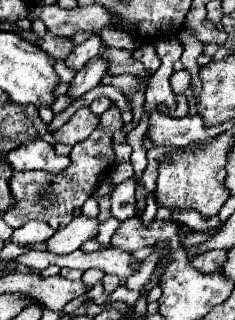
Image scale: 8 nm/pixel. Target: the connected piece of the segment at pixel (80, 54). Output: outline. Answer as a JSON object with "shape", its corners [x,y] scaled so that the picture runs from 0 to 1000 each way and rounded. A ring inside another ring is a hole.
{"shape":[[[387,113],[387,119],[362,125],[353,138],[319,144],[319,156],[277,181],[285,213],[302,213],[302,219],[345,219],[387,181],[404,181],[404,175],[421,169],[430,138],[438,138],[438,131],[430,131],[421,113]]]}

